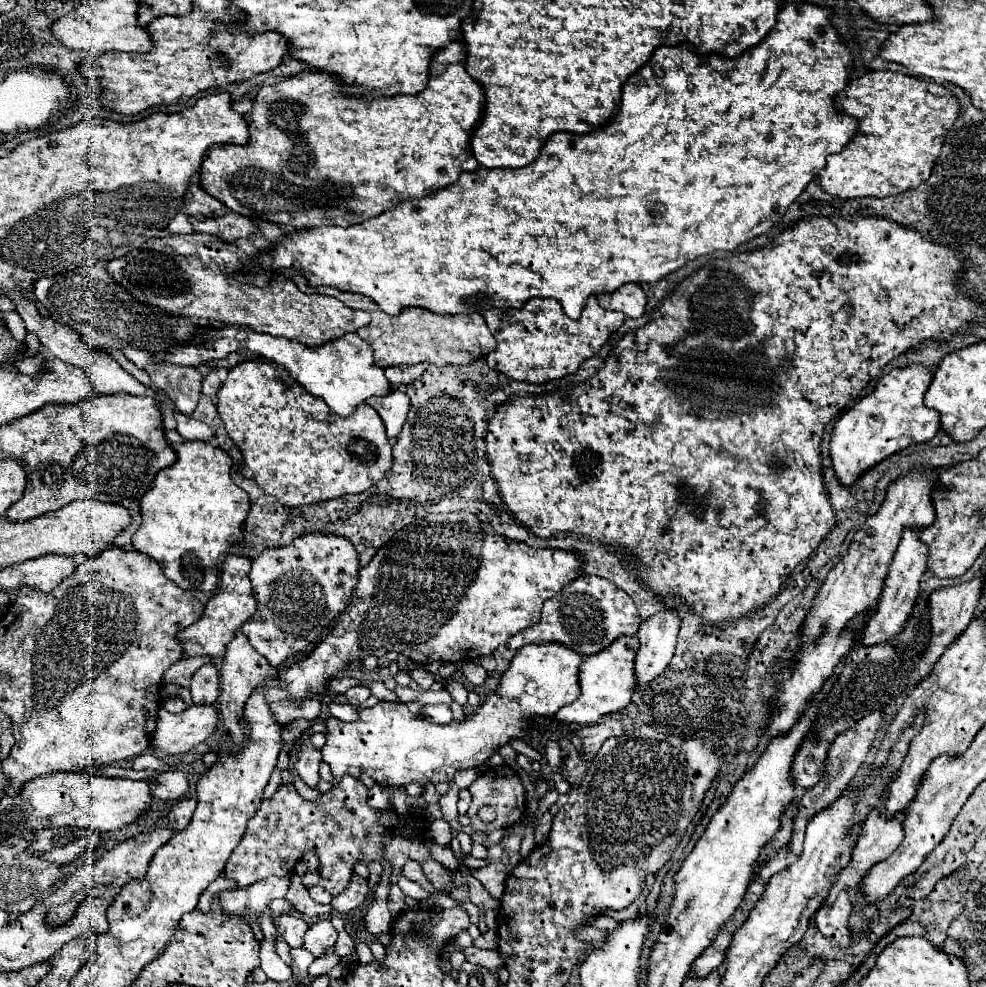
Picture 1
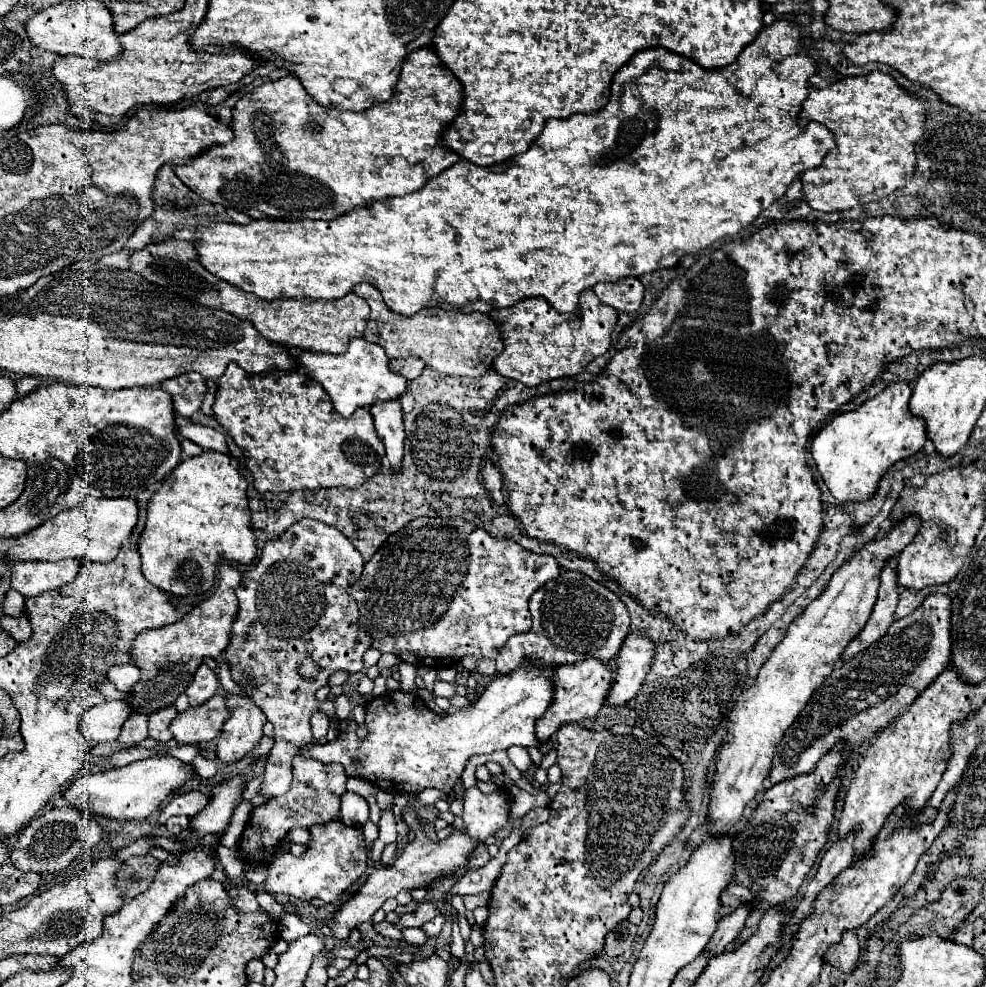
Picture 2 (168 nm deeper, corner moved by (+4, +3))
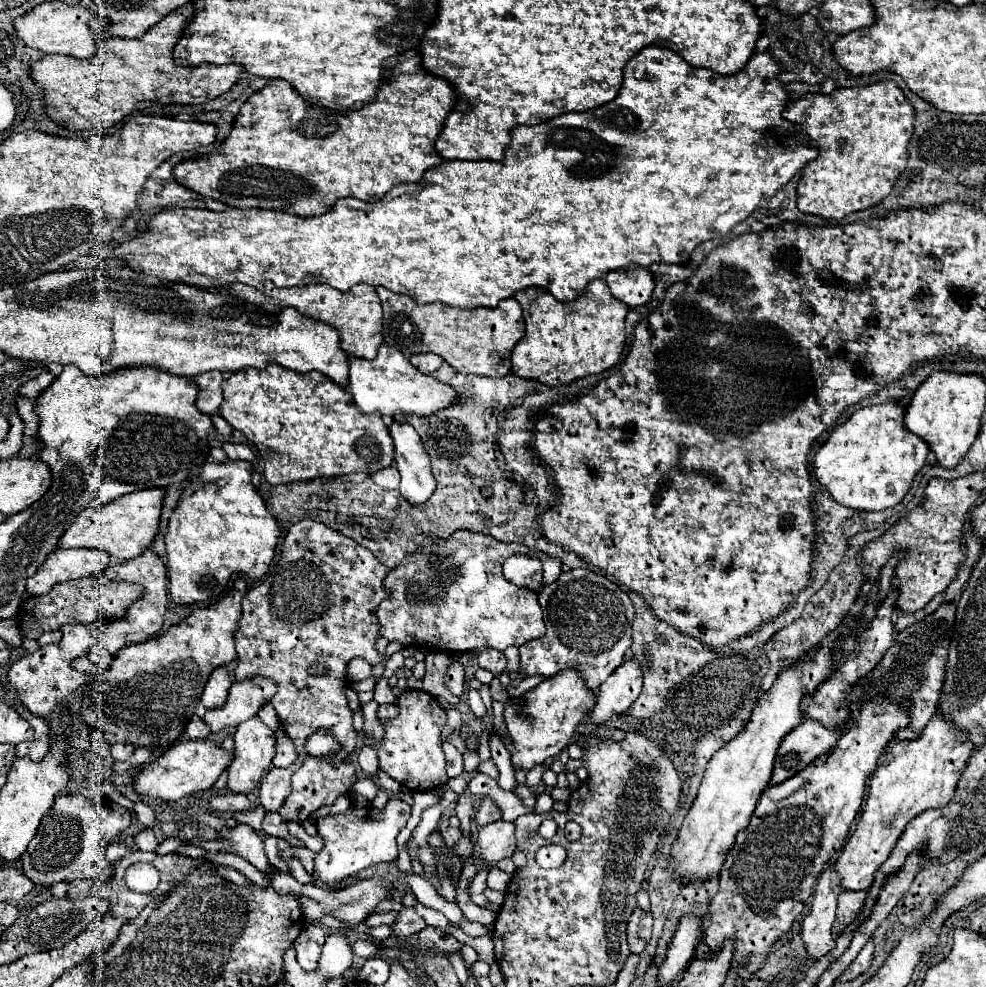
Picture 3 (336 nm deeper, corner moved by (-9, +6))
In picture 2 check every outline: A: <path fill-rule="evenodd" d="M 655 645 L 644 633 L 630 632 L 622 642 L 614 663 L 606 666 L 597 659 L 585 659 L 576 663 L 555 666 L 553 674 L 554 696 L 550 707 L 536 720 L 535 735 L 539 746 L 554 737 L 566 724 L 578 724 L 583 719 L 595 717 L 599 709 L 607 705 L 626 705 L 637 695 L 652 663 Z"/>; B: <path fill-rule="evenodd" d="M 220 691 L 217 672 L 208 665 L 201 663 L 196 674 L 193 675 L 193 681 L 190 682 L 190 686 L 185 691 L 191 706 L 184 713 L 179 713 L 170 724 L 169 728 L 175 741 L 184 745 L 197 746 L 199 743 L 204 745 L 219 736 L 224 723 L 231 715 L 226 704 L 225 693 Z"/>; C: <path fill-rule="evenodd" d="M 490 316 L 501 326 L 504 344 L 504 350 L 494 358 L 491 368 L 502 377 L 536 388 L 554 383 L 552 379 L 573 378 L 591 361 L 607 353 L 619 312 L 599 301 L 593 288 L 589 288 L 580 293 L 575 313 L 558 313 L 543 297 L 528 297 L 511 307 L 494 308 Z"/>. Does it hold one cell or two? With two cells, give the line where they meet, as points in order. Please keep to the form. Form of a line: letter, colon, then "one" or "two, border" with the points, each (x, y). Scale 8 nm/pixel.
A: two, border (614, 663), (612, 680), (604, 699), (606, 704)
B: two, border (220, 692), (217, 692), (197, 706), (190, 706)
C: one

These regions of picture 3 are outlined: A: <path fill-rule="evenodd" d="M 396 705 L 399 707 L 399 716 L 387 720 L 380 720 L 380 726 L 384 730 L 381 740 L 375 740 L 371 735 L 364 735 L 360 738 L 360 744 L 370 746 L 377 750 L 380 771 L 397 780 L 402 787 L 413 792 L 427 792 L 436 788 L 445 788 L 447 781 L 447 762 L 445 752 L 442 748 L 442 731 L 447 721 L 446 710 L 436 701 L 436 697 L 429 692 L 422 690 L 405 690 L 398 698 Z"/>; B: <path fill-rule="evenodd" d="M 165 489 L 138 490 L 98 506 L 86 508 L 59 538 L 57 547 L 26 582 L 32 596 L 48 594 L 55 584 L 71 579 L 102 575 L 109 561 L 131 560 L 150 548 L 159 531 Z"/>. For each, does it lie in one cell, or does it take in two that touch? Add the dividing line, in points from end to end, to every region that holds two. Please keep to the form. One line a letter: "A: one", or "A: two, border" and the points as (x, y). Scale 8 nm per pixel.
A: one
B: two, border (56, 549), (99, 548), (103, 549), (111, 559)

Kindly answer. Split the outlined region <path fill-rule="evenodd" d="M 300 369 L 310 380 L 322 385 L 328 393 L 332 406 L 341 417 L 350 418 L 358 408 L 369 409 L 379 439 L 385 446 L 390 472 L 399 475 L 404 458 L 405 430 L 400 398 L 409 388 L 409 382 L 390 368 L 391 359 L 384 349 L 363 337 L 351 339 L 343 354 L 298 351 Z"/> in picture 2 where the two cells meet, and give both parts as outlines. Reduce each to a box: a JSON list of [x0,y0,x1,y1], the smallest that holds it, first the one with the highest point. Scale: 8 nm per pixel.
[[297,337,409,418],[369,400,405,475]]

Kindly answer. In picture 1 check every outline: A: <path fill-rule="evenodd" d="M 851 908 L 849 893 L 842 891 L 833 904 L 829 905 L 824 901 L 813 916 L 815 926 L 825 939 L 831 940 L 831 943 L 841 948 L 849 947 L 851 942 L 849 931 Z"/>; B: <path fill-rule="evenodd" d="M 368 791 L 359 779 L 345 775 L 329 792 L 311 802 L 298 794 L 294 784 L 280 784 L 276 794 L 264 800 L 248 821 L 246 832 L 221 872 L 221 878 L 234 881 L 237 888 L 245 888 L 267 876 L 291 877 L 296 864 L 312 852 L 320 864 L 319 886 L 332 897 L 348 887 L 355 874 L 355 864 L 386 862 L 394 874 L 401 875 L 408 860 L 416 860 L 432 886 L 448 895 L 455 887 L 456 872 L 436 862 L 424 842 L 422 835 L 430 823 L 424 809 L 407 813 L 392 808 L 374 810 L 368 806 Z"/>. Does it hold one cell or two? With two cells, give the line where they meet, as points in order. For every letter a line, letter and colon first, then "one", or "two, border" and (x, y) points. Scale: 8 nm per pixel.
A: one
B: one

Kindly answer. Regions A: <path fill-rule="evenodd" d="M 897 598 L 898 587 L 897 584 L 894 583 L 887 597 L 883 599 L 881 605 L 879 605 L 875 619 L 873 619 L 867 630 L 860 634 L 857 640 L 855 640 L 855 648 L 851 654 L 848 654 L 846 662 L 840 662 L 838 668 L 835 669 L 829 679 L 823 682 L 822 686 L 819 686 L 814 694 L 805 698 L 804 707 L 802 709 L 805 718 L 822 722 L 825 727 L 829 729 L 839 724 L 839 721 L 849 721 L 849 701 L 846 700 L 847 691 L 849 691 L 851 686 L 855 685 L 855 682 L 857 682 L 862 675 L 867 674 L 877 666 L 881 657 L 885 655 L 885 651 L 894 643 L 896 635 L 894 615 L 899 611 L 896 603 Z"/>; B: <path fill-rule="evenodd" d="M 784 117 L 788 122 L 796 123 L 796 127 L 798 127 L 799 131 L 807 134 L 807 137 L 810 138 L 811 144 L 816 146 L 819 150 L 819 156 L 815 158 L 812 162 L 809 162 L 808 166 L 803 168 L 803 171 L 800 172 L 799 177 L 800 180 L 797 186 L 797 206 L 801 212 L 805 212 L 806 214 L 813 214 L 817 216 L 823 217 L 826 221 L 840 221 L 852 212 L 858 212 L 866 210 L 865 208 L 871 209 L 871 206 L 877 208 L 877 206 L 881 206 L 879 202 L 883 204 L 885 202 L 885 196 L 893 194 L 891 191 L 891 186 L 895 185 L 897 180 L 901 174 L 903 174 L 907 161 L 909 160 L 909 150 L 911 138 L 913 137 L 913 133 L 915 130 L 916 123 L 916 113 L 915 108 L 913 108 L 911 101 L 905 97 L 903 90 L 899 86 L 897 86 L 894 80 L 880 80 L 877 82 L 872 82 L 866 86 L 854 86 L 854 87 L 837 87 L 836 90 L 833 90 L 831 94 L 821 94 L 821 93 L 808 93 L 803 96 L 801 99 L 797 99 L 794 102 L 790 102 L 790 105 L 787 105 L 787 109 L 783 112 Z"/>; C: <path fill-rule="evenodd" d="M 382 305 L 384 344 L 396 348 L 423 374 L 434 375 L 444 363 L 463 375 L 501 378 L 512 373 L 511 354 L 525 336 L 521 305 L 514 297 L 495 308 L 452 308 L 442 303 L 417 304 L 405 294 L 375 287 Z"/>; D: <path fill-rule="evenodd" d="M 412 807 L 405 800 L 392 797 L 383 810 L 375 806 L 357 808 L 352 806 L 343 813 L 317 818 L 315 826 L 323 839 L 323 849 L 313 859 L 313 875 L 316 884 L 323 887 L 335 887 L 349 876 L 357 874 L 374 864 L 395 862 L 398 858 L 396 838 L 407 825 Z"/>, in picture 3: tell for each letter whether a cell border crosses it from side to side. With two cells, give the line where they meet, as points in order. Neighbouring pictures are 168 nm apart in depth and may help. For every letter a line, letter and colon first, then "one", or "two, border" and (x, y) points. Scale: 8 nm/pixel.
A: one
B: one
C: two, border (410, 358), (413, 353), (434, 352), (444, 362)
D: one

